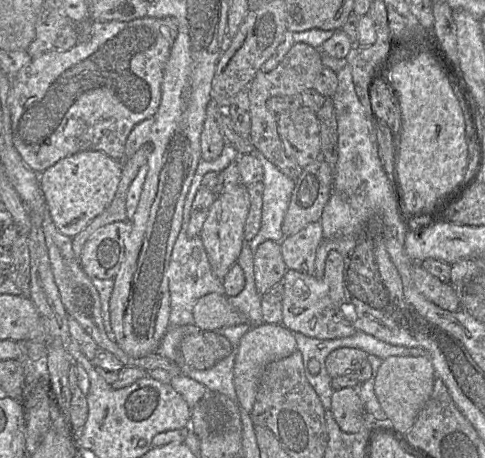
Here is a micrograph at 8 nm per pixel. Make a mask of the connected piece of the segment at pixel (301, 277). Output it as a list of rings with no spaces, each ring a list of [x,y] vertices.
[[[332,250],[326,258],[323,278],[316,278],[314,275],[308,275],[296,270],[287,269],[281,282],[284,287],[282,300],[282,324],[290,331],[300,332],[306,336],[317,339],[335,339],[352,336],[357,330],[343,316],[340,306],[343,304],[344,285],[343,285],[344,262],[341,254]]]

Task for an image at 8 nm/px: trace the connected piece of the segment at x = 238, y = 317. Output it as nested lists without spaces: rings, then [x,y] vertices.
[[[209,293],[193,306],[194,325],[201,330],[216,330],[247,322],[224,294]]]

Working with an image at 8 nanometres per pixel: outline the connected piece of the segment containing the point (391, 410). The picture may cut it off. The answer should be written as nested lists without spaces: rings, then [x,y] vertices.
[[[390,356],[383,359],[375,378],[374,392],[381,409],[391,422],[388,425],[407,434],[429,400],[435,378],[430,356]]]

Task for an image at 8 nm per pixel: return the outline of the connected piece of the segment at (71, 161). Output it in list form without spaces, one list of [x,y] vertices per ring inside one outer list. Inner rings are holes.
[[[80,151],[39,174],[39,184],[57,229],[73,238],[112,202],[122,174],[122,163],[101,151]]]

